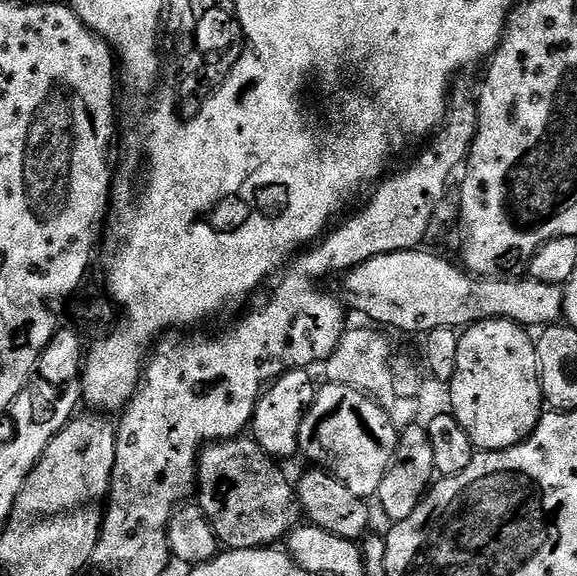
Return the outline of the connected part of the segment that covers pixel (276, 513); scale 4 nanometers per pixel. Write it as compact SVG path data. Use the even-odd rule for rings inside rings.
M240 435L230 441L216 441L204 448L199 458L197 504L209 519L220 546L232 549L266 549L282 542L291 530L301 524L297 489L287 482L278 469L276 458L270 457L250 436Z

